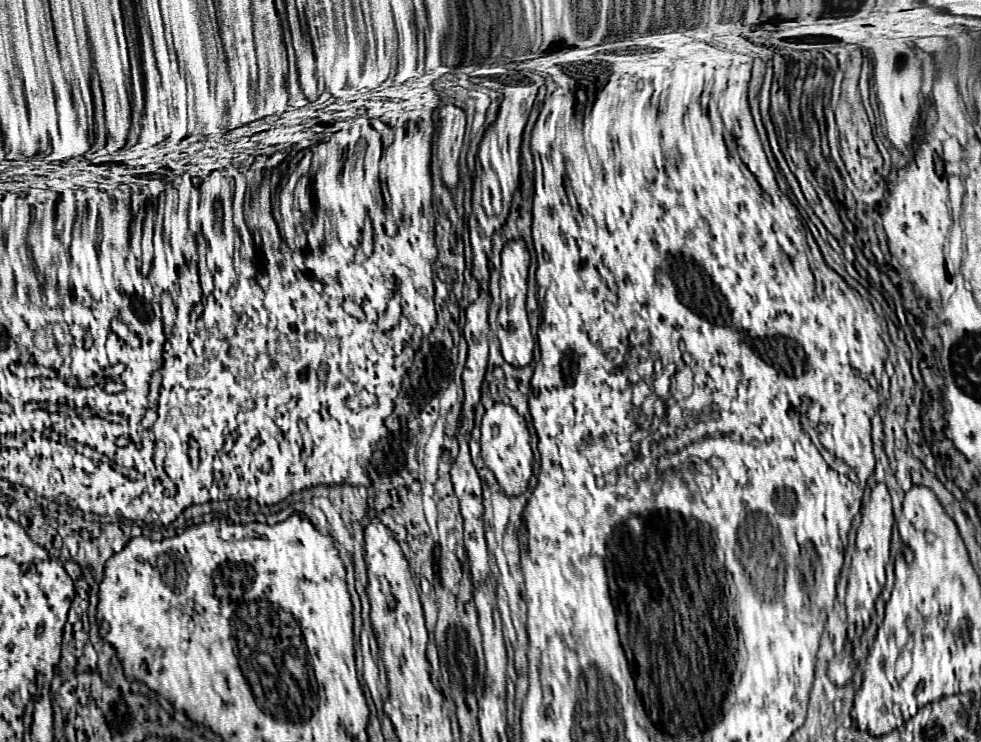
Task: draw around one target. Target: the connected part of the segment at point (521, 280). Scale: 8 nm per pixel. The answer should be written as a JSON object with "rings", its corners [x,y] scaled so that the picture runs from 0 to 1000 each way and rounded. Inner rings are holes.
{"rings":[[[532,321],[520,323],[514,332],[512,353],[514,353],[512,356],[514,375],[510,375],[510,391],[512,391],[512,380],[514,380],[514,391],[512,391],[514,412],[510,412],[507,427],[508,458],[512,466],[514,485],[526,496],[534,496],[544,482],[544,456],[540,450],[540,437],[538,437],[538,426],[536,426],[536,375],[538,375],[538,358],[540,358],[540,340],[536,334],[536,326]]]}

